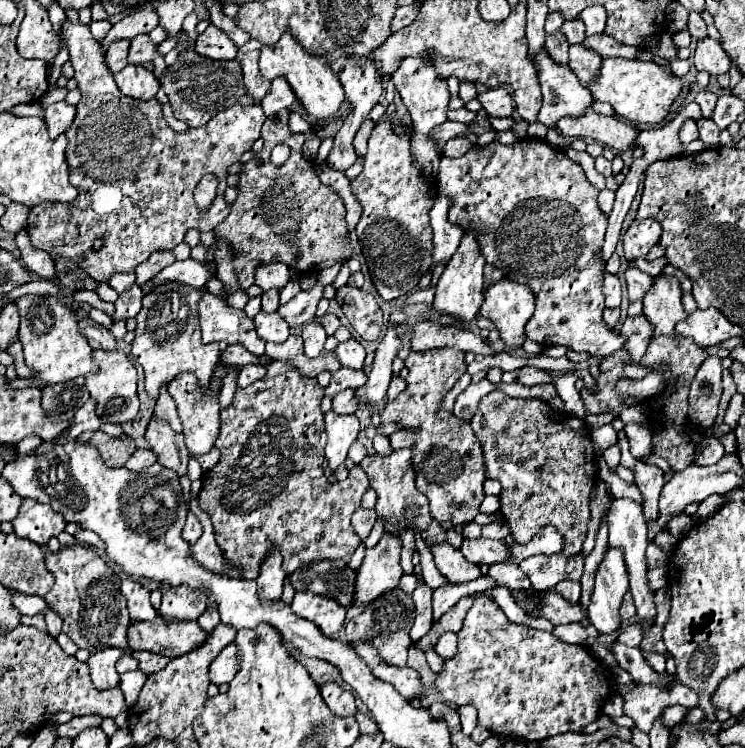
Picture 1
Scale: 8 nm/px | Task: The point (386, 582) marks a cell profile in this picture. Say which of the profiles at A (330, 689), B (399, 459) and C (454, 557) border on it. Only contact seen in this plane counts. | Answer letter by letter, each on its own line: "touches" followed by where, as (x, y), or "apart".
A: apart
B: touches (392, 534)
C: apart

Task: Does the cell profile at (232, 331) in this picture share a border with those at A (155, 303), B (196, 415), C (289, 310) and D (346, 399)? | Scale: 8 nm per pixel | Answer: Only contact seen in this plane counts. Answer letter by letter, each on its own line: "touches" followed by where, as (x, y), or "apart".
A: touches (200, 323)
B: apart
C: apart
D: apart

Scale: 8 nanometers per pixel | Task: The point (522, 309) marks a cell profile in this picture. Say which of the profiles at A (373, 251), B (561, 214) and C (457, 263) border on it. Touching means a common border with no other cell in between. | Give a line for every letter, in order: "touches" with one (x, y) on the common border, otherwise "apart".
A: apart
B: touches (534, 301)
C: touches (482, 301)

